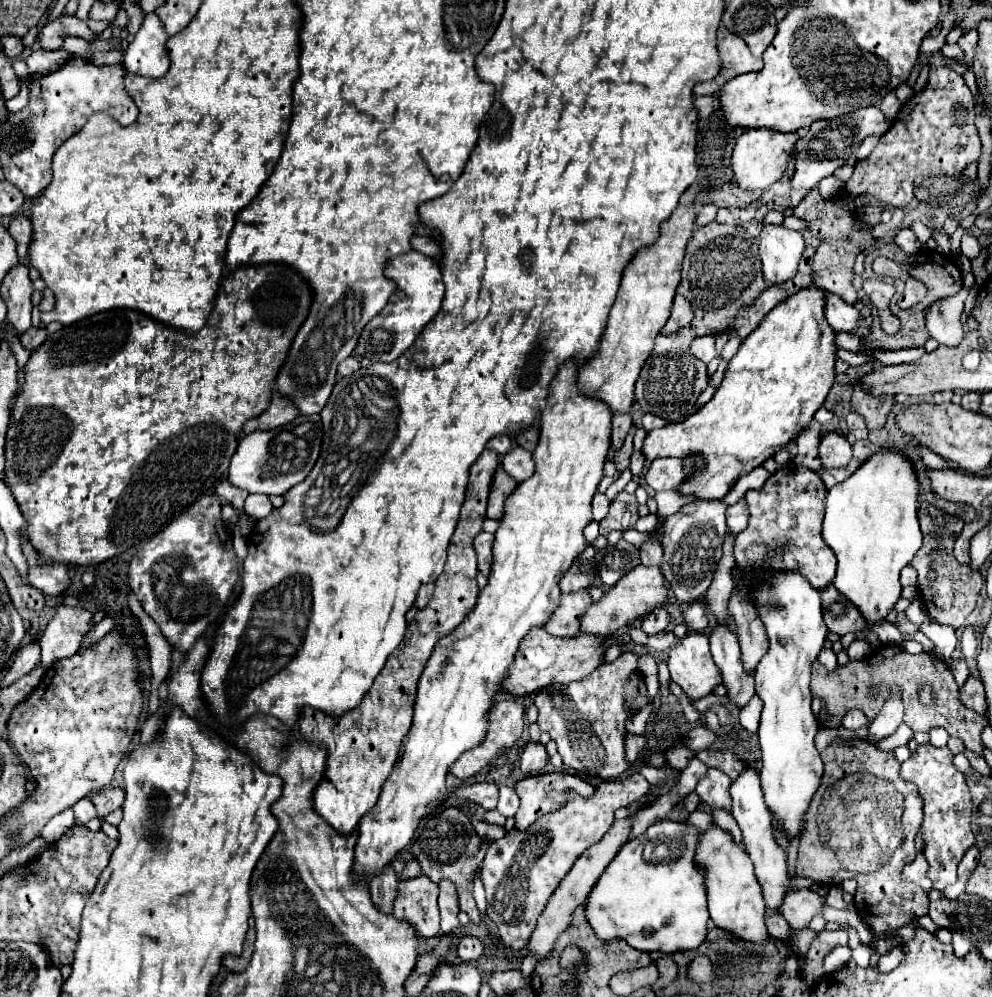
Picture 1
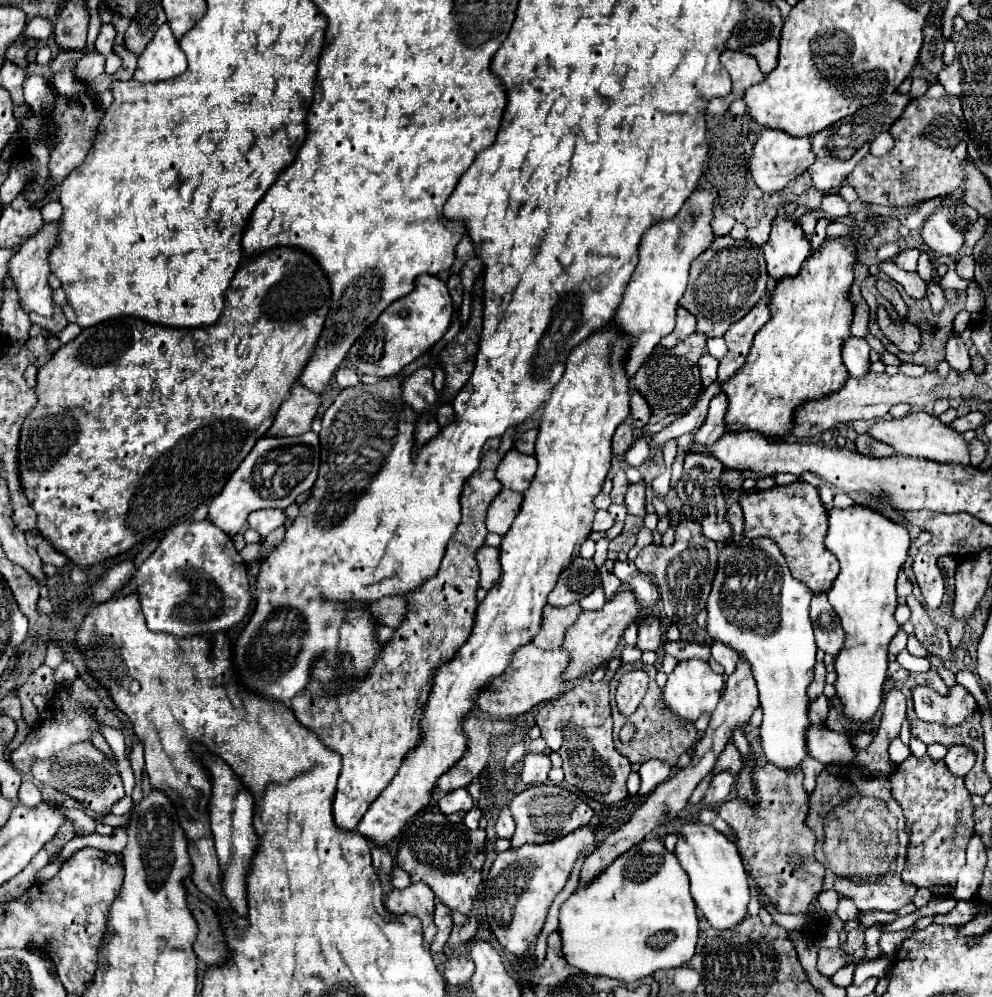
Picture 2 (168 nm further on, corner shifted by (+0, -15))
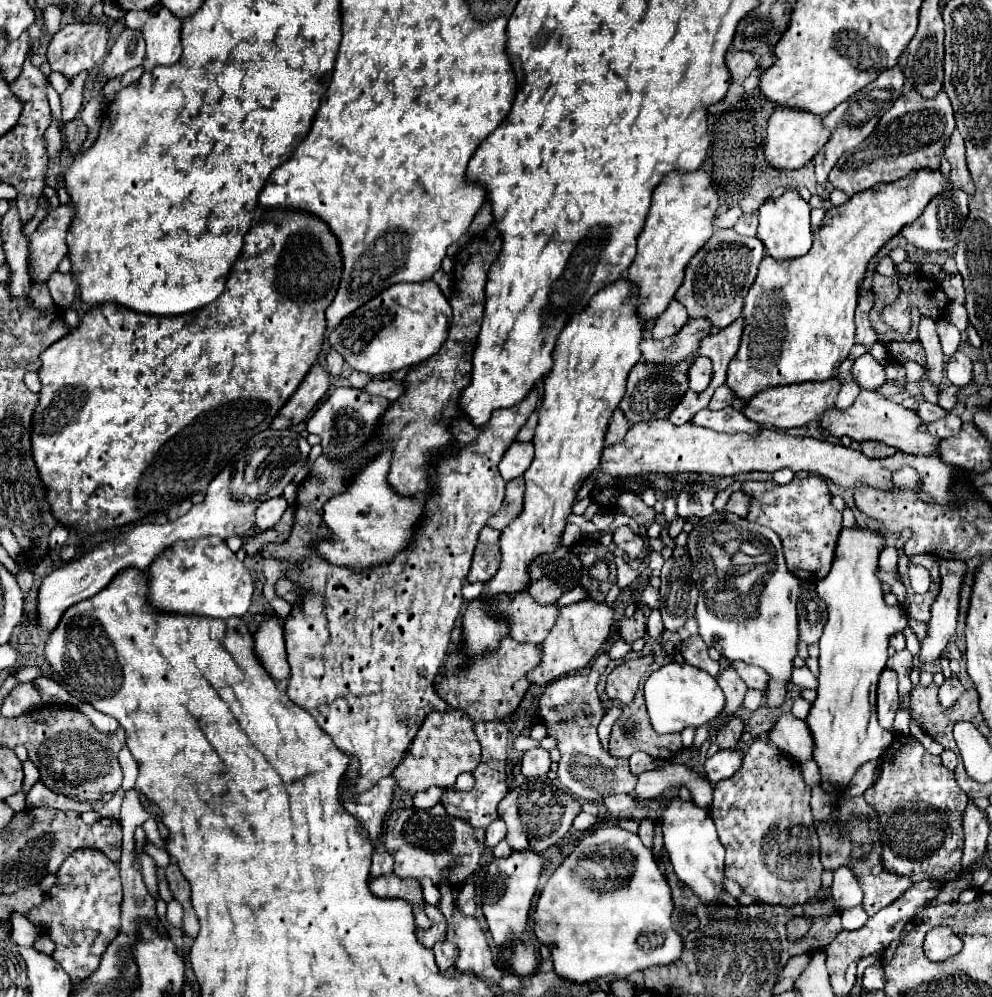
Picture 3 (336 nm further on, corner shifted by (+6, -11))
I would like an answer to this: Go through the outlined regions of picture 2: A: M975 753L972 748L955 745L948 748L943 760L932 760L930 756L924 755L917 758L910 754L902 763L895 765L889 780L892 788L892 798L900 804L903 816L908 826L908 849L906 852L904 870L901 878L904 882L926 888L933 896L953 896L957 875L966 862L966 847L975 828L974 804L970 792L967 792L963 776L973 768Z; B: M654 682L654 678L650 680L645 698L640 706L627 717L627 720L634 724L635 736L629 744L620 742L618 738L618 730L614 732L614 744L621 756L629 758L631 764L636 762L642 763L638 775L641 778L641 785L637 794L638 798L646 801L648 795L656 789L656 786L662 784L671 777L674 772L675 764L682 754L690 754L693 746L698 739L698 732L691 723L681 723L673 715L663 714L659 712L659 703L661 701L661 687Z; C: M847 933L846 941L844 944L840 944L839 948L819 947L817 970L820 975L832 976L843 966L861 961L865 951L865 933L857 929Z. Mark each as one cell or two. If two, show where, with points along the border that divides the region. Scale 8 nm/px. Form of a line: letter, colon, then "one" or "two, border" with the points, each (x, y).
A: two, border (943, 758), (945, 766), (955, 775), (962, 777)
B: two, border (642, 763), (656, 758), (668, 763), (673, 768)
C: two, border (863, 946), (860, 946), (849, 955), (843, 954), (839, 948)

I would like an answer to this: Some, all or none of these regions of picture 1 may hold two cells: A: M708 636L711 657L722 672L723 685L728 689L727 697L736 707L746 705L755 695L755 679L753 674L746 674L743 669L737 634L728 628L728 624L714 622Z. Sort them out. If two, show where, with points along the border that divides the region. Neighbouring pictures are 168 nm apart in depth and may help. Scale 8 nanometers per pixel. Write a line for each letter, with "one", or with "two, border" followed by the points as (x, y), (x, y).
A: one

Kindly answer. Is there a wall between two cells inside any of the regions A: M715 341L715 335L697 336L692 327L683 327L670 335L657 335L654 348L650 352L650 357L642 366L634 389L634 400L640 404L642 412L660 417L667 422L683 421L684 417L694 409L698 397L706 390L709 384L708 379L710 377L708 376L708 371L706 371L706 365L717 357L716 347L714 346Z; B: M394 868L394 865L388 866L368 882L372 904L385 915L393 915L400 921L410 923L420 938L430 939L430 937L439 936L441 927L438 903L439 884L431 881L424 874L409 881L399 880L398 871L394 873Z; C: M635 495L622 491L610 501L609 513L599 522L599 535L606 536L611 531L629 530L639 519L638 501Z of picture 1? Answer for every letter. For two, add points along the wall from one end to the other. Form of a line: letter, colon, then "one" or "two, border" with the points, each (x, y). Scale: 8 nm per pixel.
A: two, border (696, 335), (689, 345), (689, 350), (706, 363)
B: two, border (399, 880), (396, 886), (397, 892), (393, 903), (393, 914)
C: one

